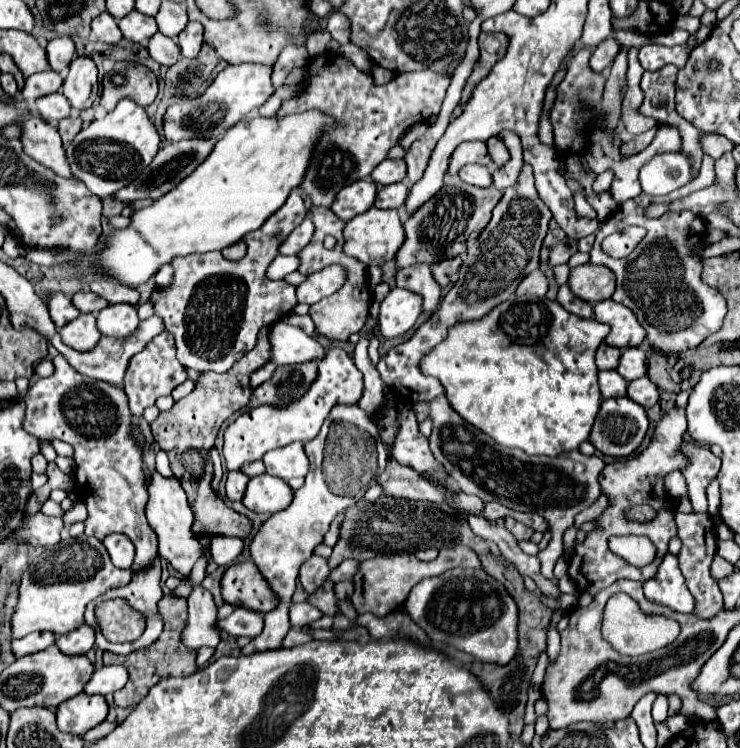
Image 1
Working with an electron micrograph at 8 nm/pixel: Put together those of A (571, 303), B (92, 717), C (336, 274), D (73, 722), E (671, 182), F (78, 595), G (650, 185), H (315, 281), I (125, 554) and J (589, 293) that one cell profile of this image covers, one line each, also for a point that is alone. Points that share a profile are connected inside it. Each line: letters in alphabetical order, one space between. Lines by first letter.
A
B D
C H
E G
F
I
J

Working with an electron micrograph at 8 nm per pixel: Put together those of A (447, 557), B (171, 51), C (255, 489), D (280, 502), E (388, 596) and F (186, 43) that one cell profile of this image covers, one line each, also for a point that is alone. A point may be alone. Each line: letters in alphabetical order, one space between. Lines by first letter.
A E
B
C D
F

